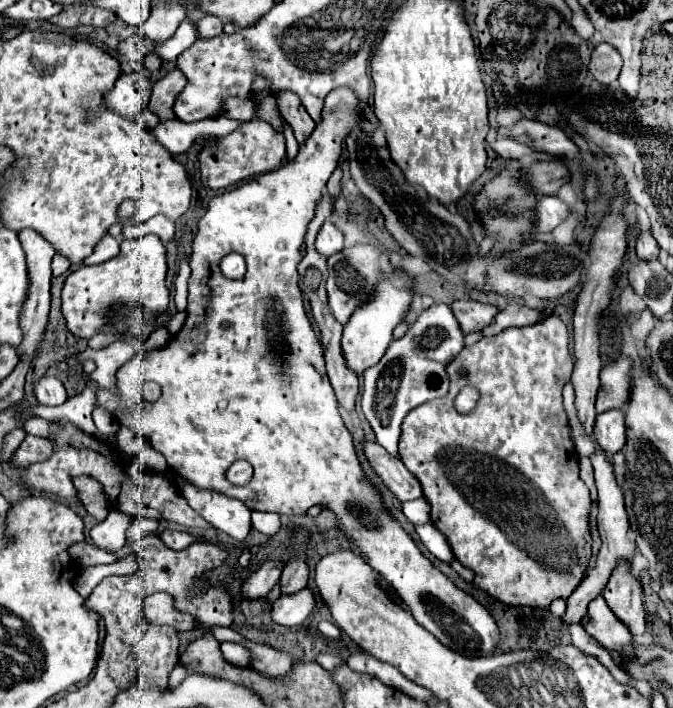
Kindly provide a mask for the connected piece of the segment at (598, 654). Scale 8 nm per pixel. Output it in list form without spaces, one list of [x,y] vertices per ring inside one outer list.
[[[580,624],[571,625],[569,630],[572,644],[574,646],[586,654],[595,656],[600,662],[602,662],[602,664],[611,670],[611,674],[615,674],[615,678],[619,678],[619,682],[627,684],[627,678],[625,678],[625,674],[623,674],[623,672],[621,672],[621,670],[615,666],[607,650],[597,641],[592,639]]]

